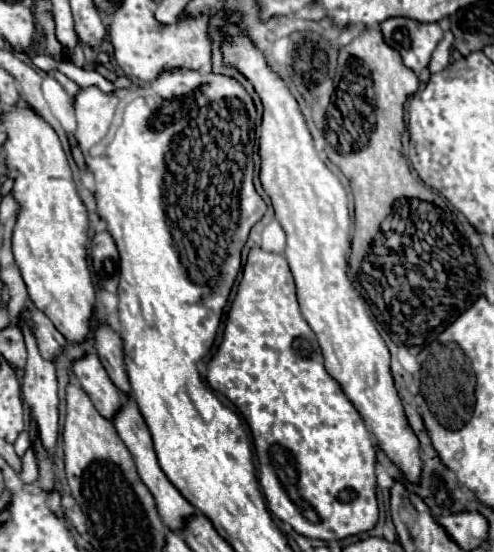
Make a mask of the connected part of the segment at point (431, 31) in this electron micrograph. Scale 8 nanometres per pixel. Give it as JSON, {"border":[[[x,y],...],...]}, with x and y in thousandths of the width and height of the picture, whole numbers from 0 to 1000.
{"border":[[[785,33],[769,47],[777,72],[814,98],[818,116],[842,134],[866,120],[874,94],[899,65],[899,54],[883,40],[858,43],[830,33]]]}

